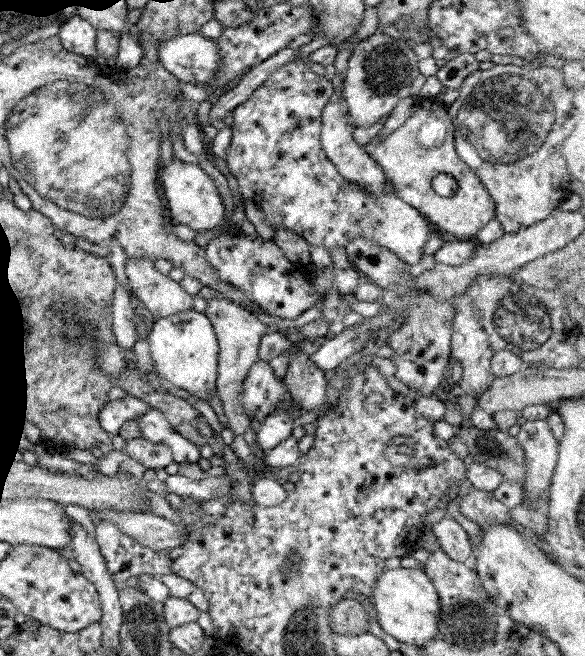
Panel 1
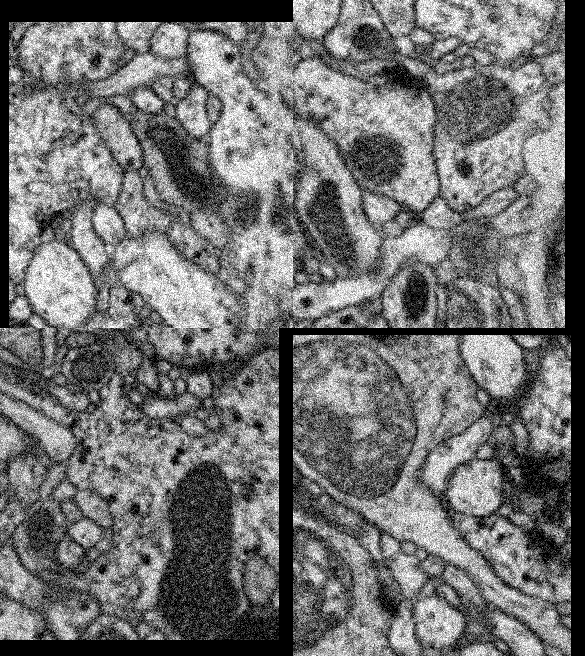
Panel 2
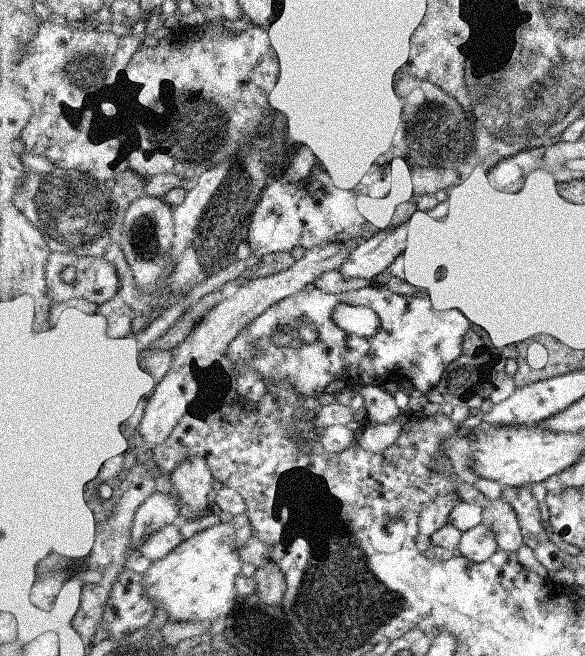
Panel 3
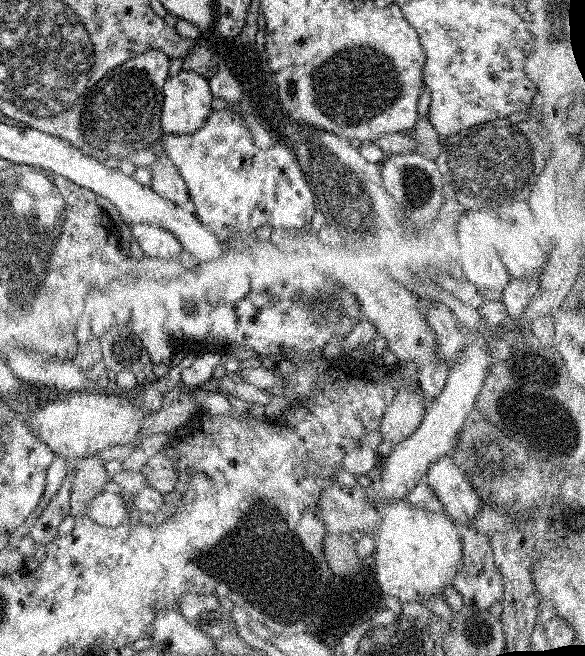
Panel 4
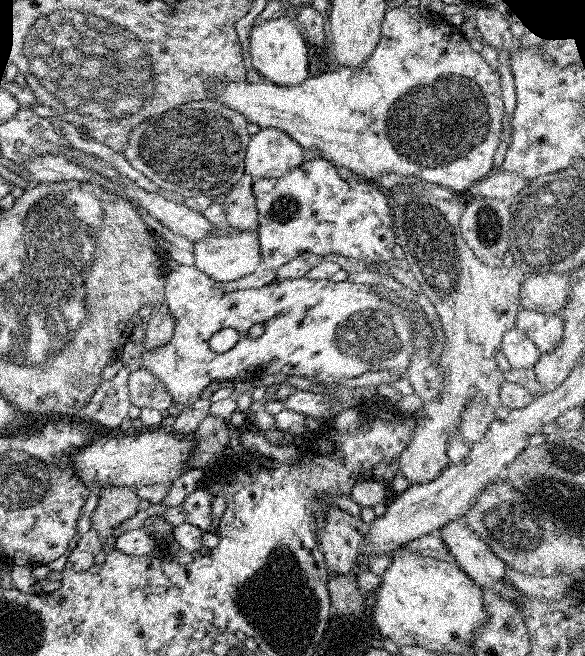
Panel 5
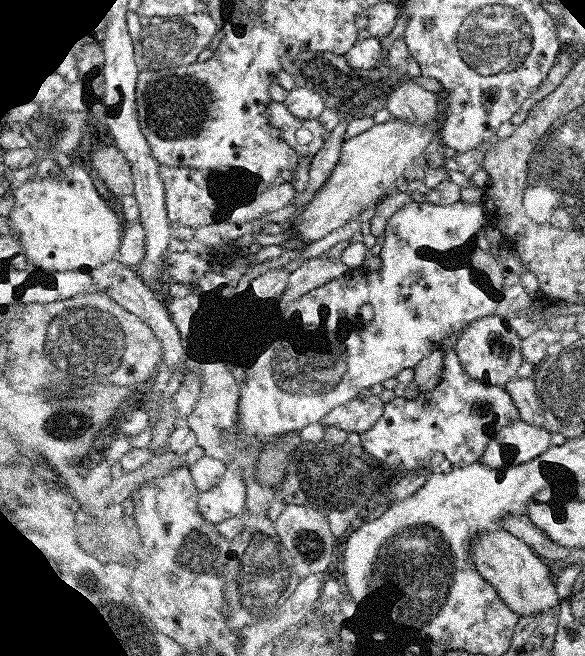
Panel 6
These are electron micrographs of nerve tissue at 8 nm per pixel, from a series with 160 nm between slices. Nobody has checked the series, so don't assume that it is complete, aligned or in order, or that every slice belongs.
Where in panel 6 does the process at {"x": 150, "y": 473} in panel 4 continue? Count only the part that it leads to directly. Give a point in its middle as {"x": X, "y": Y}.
{"x": 306, "y": 137}

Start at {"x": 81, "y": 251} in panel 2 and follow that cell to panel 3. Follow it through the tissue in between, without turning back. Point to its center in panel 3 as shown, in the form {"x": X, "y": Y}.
{"x": 192, "y": 477}

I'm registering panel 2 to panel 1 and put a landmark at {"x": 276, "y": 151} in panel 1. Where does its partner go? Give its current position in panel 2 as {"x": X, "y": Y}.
{"x": 544, "y": 451}

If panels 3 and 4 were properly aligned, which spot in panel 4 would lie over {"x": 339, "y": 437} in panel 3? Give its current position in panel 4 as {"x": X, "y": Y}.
{"x": 241, "y": 394}

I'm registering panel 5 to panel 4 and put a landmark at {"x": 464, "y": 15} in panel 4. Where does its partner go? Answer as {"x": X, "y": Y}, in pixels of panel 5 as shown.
{"x": 545, "y": 59}

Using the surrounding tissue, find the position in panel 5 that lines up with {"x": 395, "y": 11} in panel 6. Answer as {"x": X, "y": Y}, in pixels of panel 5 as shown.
{"x": 71, "y": 557}

